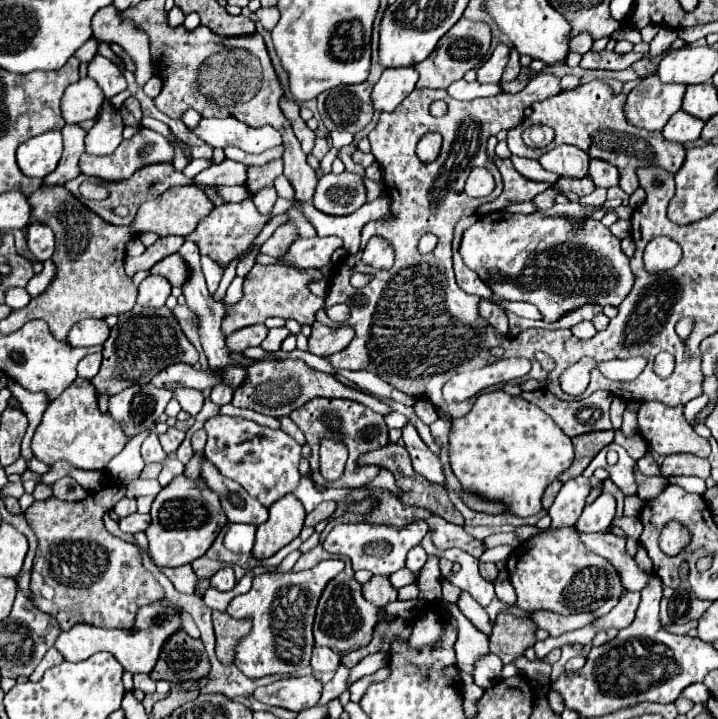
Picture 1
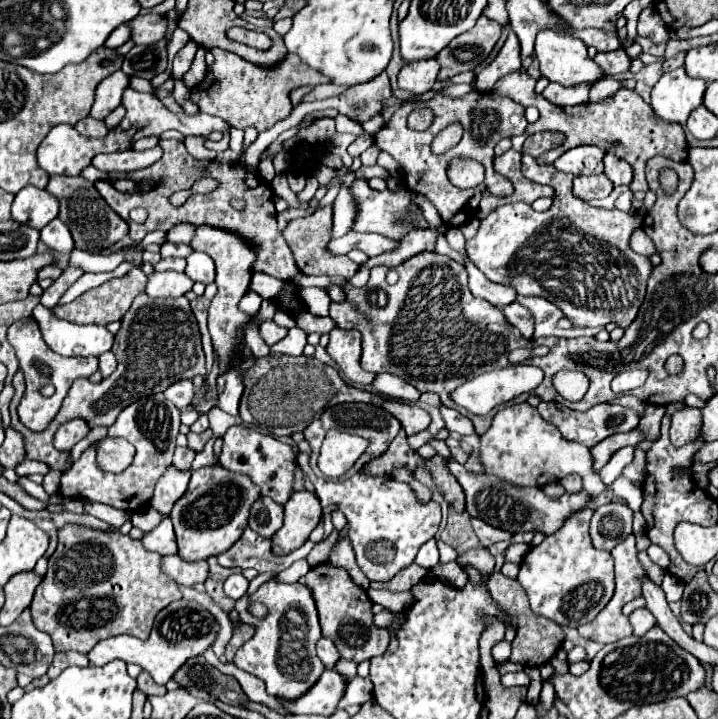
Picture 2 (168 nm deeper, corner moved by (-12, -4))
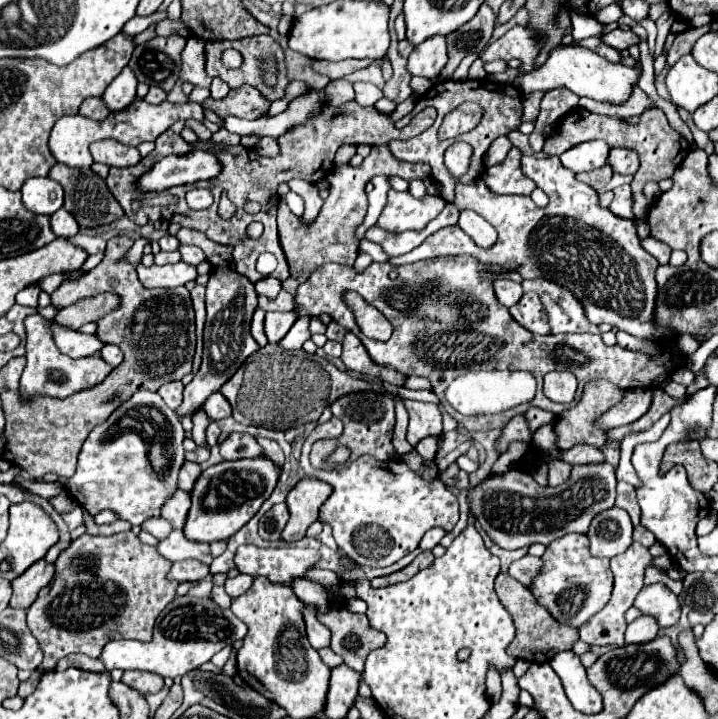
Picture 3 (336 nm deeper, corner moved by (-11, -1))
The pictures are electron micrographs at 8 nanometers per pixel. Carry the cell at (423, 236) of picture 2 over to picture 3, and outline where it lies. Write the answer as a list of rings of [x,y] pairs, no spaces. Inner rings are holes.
[[[523,157],[523,173],[537,183],[549,197],[547,207],[535,207],[531,197],[499,197],[493,195],[483,179],[475,179],[469,185],[457,183],[457,205],[481,213],[499,233],[493,247],[479,247],[459,227],[443,227],[429,235],[413,251],[391,257],[393,267],[415,263],[421,259],[443,255],[471,255],[483,265],[497,265],[507,271],[517,271],[523,279],[549,279],[569,289],[585,309],[585,317],[599,325],[611,323],[619,331],[633,337],[661,335],[653,325],[655,309],[655,263],[653,255],[647,255],[639,245],[637,219],[623,219],[613,215],[607,207],[599,205],[599,195],[585,183],[575,179],[575,173],[561,165],[559,157]]]

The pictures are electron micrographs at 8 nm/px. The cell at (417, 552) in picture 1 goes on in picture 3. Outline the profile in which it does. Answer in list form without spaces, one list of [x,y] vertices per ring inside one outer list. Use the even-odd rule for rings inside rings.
[[[439,527],[431,529],[431,531],[421,539],[419,549],[421,549],[421,551],[433,551],[433,547],[435,547],[435,545],[439,545],[439,541],[443,539],[443,535],[445,535],[445,531],[443,531],[443,529],[439,529]]]

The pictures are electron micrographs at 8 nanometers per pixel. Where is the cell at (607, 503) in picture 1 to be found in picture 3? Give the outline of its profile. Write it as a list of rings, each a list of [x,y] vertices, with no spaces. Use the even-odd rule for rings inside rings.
[[[611,507],[595,515],[589,527],[589,541],[591,541],[591,555],[595,557],[615,557],[629,549],[631,545],[633,525],[627,511],[619,507]]]

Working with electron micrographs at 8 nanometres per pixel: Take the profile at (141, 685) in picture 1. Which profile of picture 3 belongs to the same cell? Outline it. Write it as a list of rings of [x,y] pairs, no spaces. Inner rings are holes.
[[[125,671],[123,673],[123,683],[127,683],[129,687],[137,689],[141,695],[149,695],[149,693],[159,693],[163,689],[163,677],[149,673],[149,671]]]

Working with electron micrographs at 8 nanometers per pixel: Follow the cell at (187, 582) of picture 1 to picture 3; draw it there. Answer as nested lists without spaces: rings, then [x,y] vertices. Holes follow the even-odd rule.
[[[175,561],[167,579],[173,579],[173,581],[199,581],[199,579],[205,579],[209,575],[209,565],[205,563],[199,563],[199,561]]]

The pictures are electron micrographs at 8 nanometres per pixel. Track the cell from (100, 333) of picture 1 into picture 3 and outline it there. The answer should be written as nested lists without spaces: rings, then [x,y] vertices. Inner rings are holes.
[[[55,319],[49,323],[49,329],[51,329],[51,335],[53,335],[57,349],[63,355],[69,355],[73,359],[95,355],[105,345],[97,335],[87,335],[87,333],[79,333],[75,329],[63,327]]]

